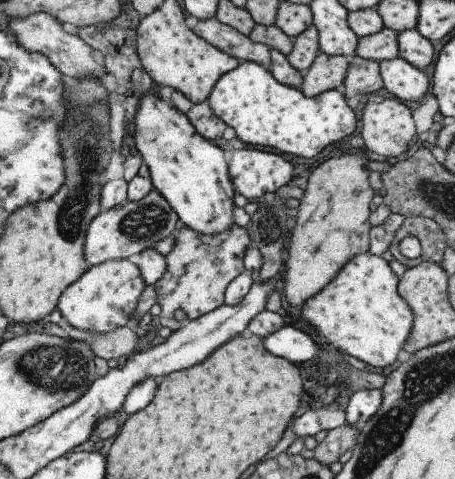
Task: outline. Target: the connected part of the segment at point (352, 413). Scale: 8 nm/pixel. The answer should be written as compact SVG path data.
M358 389L354 391L346 404L347 422L358 426L370 420L380 408L383 401L383 392L380 389Z

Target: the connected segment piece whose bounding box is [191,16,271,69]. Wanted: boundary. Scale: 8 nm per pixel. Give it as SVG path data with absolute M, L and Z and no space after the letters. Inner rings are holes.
M215 16L199 20L191 29L208 44L228 53L231 57L236 57L240 62L254 61L265 69L270 66L269 46L252 42L249 36L244 36L244 33L238 32L236 28L222 24Z

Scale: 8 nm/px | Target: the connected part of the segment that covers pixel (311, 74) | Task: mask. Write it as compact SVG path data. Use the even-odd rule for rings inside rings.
M319 52L312 66L305 71L300 90L304 96L315 97L330 89L342 89L350 58Z

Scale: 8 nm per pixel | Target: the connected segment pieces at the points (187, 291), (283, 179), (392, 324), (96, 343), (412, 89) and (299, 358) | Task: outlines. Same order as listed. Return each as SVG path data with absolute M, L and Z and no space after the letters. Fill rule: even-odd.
M181 224L174 232L174 247L165 255L166 268L164 274L152 285L157 292L157 303L161 306L161 313L157 323L159 327L167 326L172 331L177 331L187 321L193 321L225 304L224 291L237 276L248 272L244 267L244 252L250 246L249 232L245 227L232 227L223 233L215 235L201 235ZM182 310L185 320L180 322L174 318L174 312Z
M238 149L228 155L231 182L249 201L286 186L294 178L294 167L274 152Z
M372 253L350 259L320 292L303 304L302 319L340 353L354 356L370 366L390 366L402 356L413 325L413 312L398 292L399 278L388 262Z
M64 316L57 325L63 328L71 339L85 342L94 351L96 357L103 358L105 361L130 356L139 339L135 333L135 328L132 326L118 327L108 334L98 335L74 328Z
M400 55L380 65L383 86L392 96L404 102L423 100L428 90L428 78L423 70L412 66Z
M284 325L280 331L262 340L272 354L285 358L291 363L307 362L321 352L319 344L312 335L294 326Z

